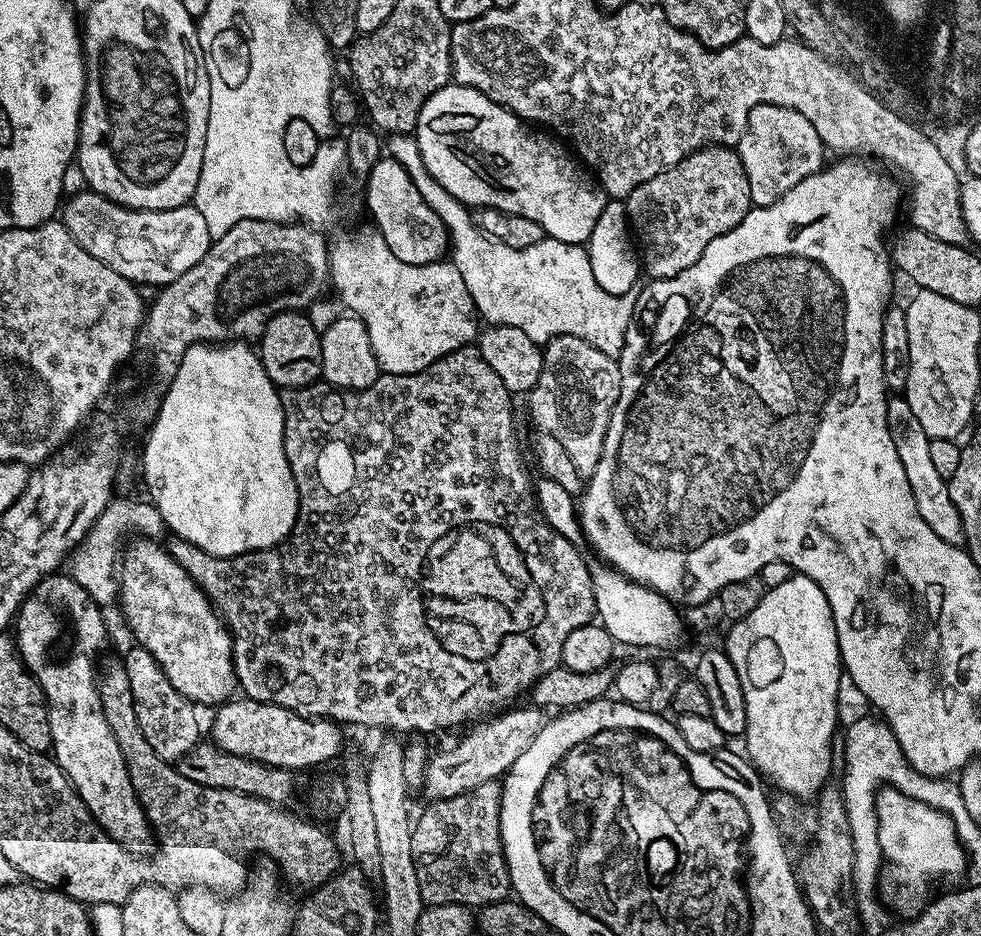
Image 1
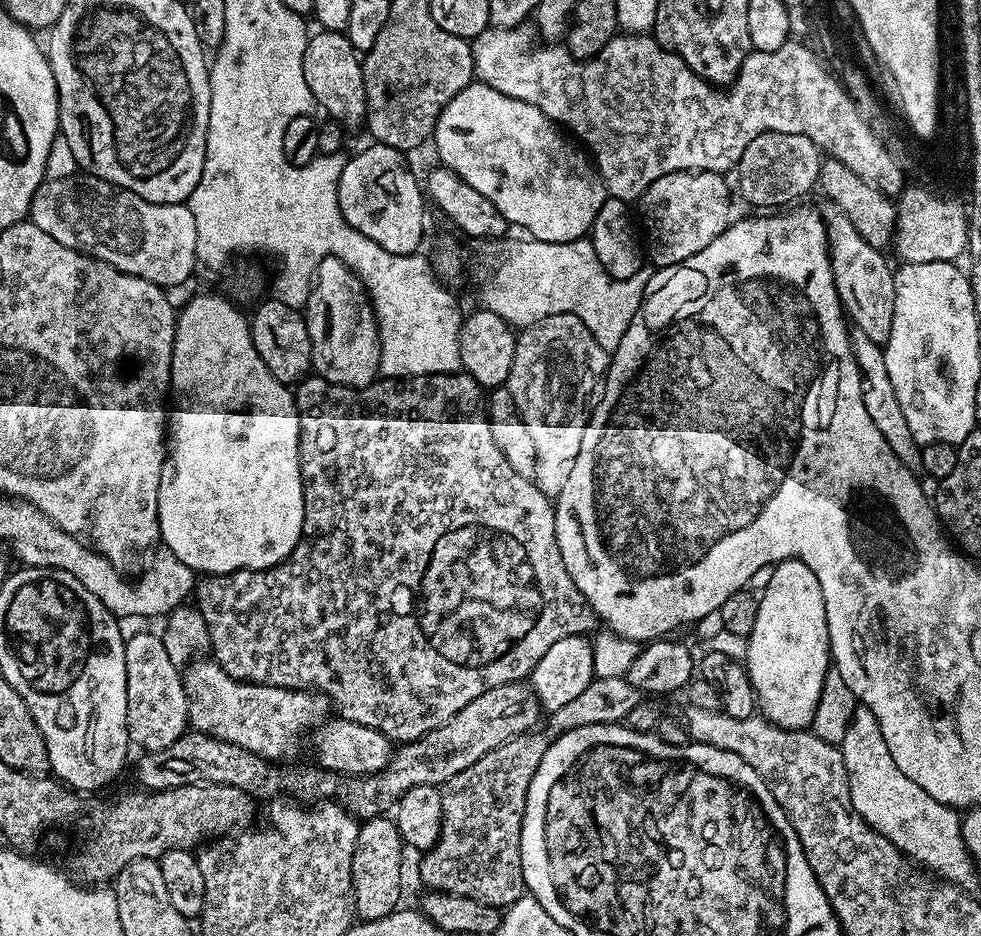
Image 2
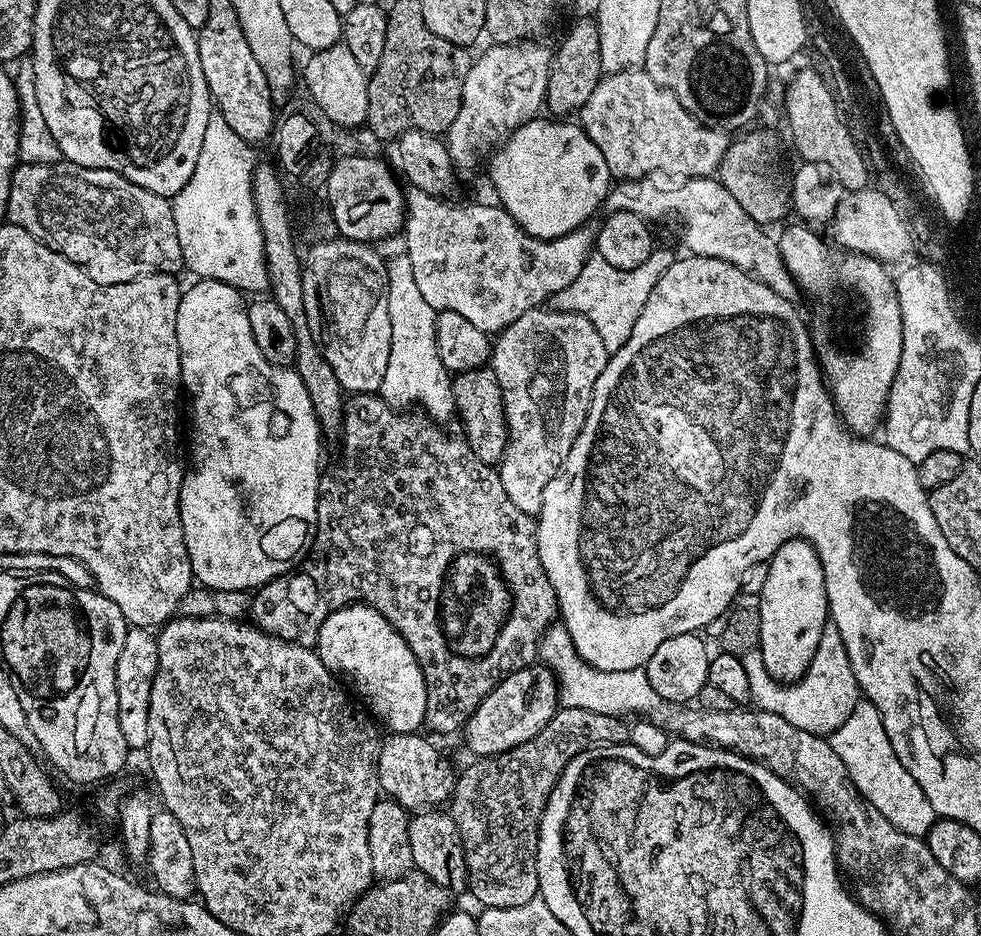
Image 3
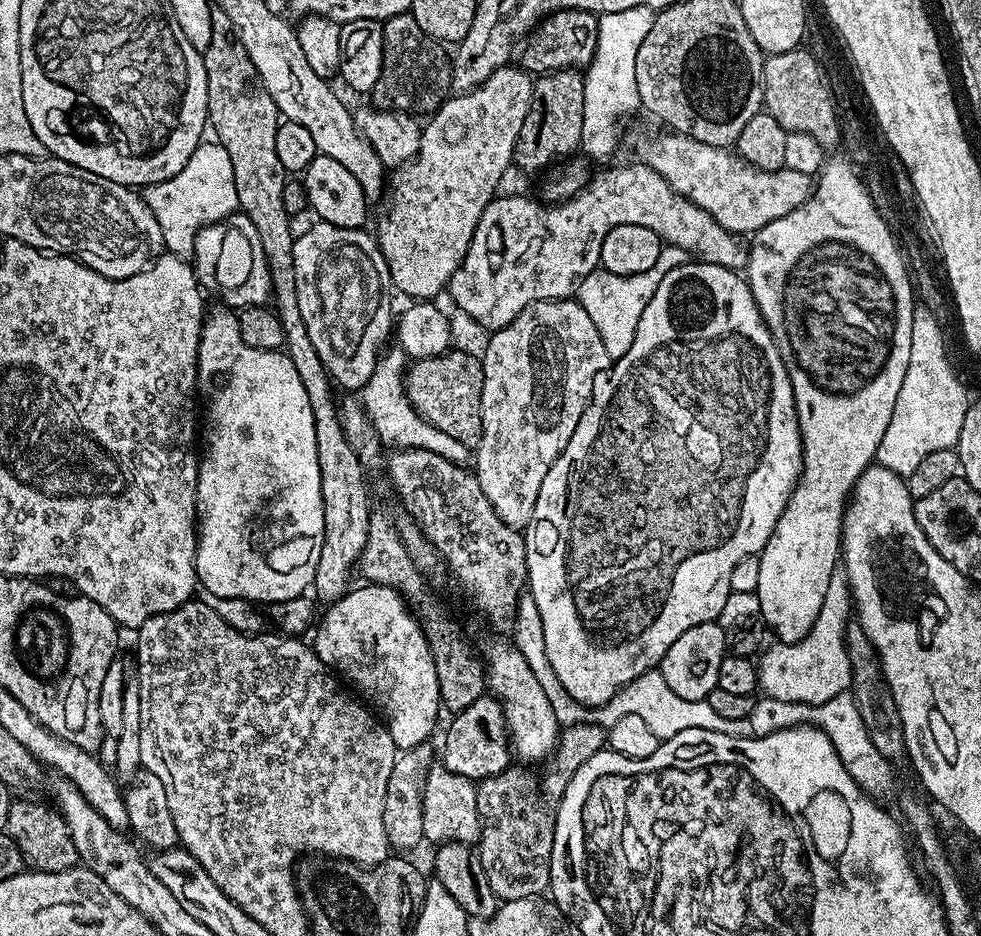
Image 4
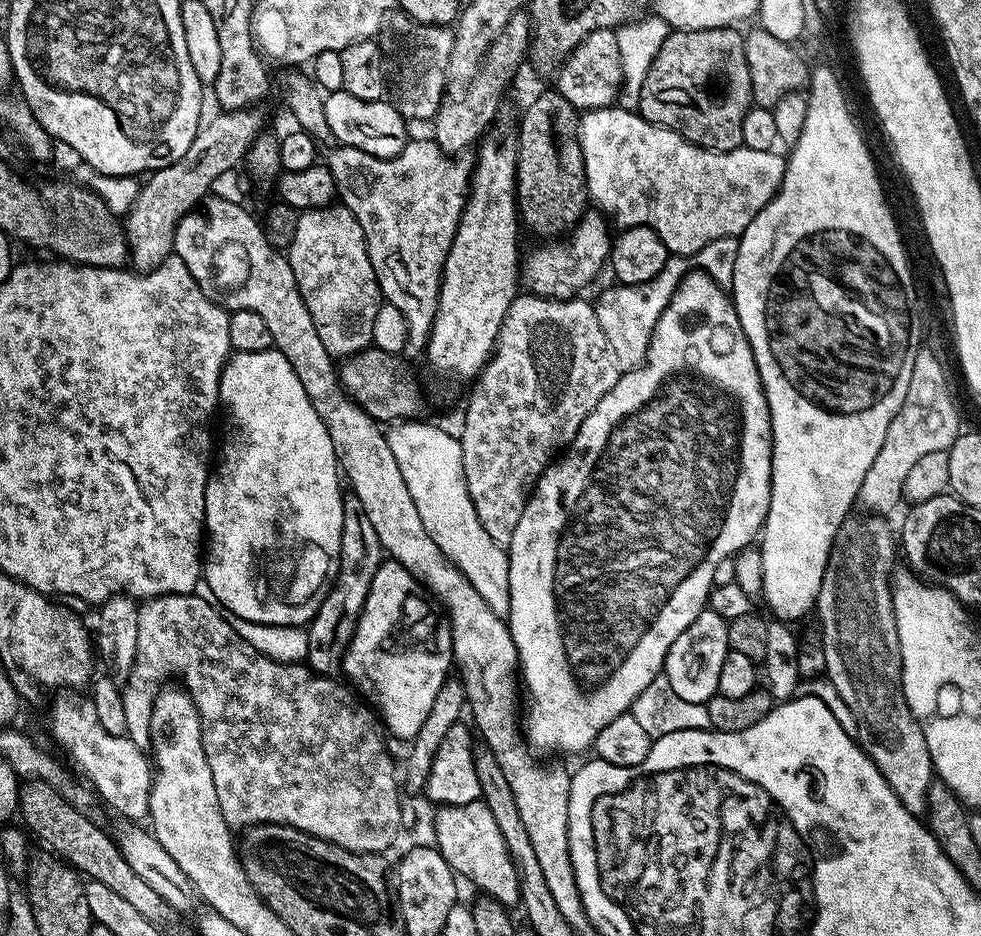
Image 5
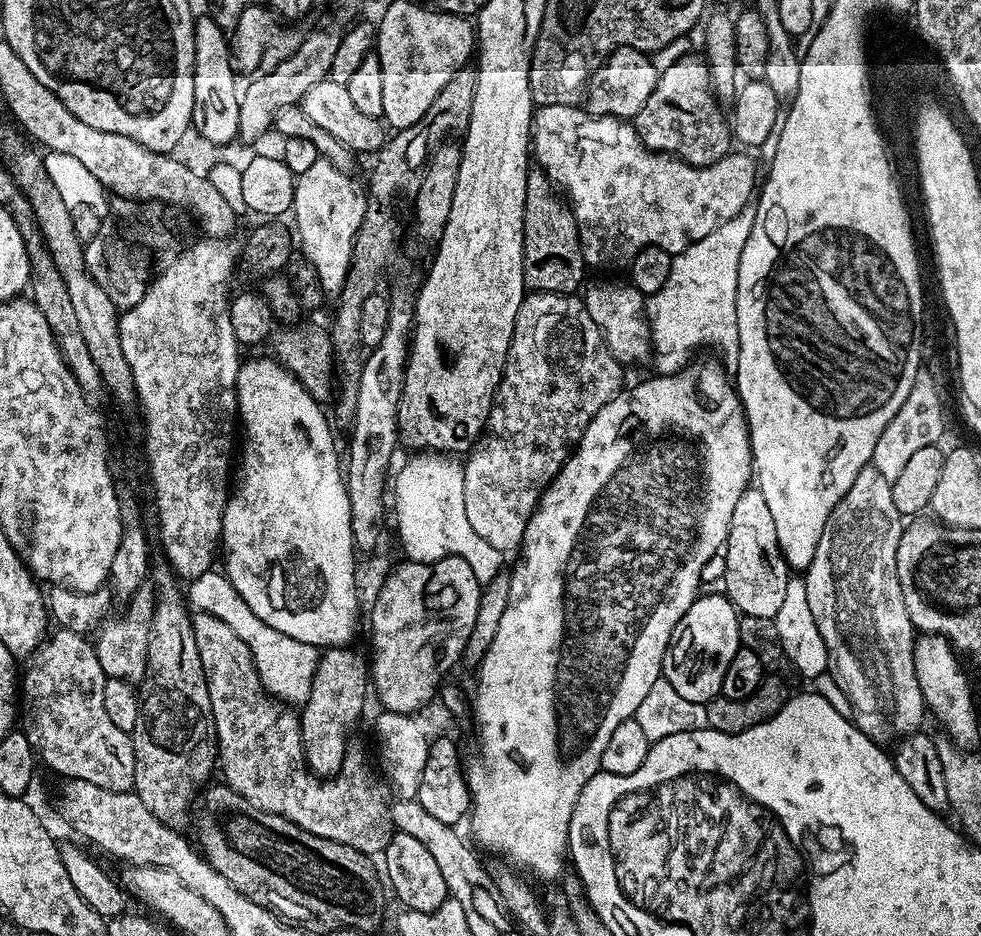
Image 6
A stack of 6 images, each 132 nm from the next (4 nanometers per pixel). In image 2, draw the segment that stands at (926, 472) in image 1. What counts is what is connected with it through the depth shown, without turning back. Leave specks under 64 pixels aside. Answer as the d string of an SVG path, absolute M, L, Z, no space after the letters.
M856 327L849 331L849 336L851 350L858 362L862 378L863 402L866 405L867 414L873 419L878 430L882 432L883 438L886 439L887 445L890 446L890 450L893 450L895 456L912 471L919 471L921 469L921 445L911 433L902 406L899 405L897 395L894 392L894 386L891 385L883 347L871 342L870 336Z

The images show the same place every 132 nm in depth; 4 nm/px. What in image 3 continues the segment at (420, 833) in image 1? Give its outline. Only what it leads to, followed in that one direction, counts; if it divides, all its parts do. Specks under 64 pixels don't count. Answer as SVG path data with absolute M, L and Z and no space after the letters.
M562 706L557 709L554 718L528 742L512 747L498 756L477 757L471 761L472 764L459 771L452 799L448 803L448 813L459 826L459 837L462 838L468 866L469 893L472 892L481 907L510 909L537 899L540 889L537 870L538 830L542 810L545 809L558 778L578 753L599 744L629 743L629 727L629 721L618 716L598 714L595 710L582 707Z

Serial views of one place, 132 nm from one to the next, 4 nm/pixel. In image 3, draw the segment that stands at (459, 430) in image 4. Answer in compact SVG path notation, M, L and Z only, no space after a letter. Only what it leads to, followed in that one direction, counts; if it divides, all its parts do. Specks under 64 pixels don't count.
M490 366L457 372L452 376L452 403L455 415L460 415L462 435L468 441L470 450L482 462L493 466L499 465L504 457L508 441L506 414L502 402L502 386L498 386L498 378Z

